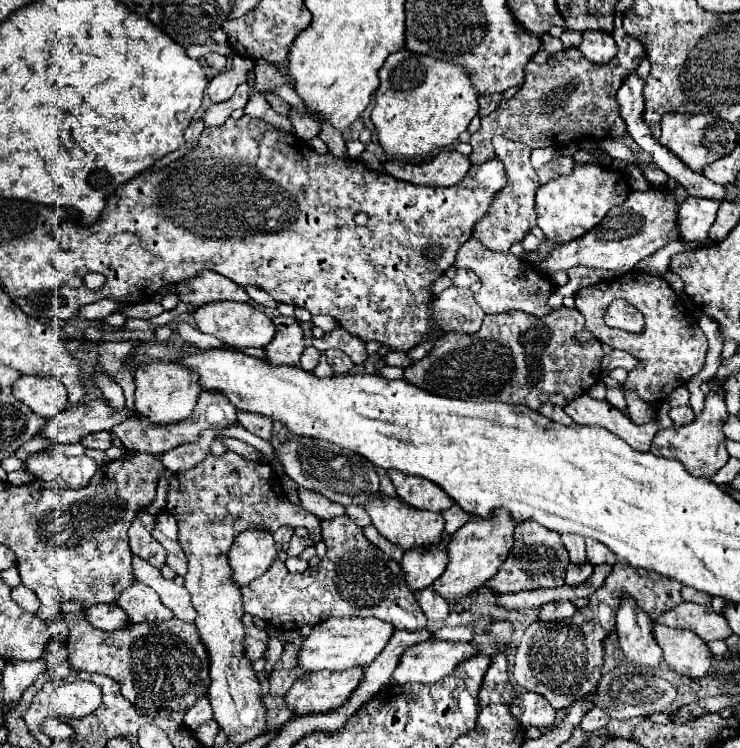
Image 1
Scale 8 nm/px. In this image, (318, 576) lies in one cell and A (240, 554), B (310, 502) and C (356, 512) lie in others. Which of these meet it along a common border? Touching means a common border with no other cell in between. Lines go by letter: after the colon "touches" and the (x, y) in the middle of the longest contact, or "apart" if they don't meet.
A: touches (260, 575)
B: touches (329, 518)
C: touches (353, 520)

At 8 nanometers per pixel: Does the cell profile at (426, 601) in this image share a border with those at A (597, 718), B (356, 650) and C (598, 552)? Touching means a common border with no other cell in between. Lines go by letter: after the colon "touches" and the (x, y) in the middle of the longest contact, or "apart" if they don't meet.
A: apart
B: apart
C: apart

